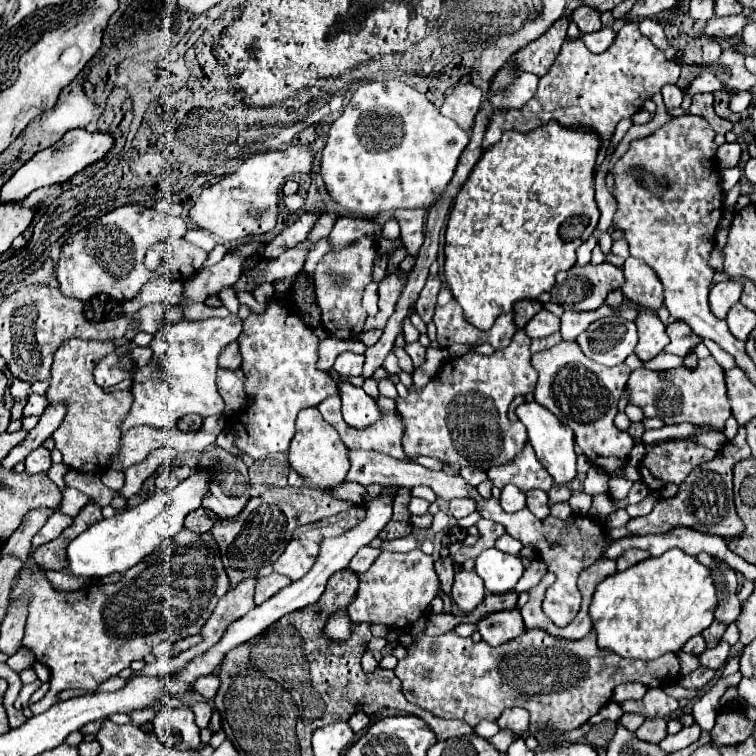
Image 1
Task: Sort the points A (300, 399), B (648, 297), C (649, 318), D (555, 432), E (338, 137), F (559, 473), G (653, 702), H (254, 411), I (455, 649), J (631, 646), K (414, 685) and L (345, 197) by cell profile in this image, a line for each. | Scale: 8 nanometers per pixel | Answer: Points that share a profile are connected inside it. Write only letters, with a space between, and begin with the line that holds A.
A H
B
C
D F
E L
G
I K
J

